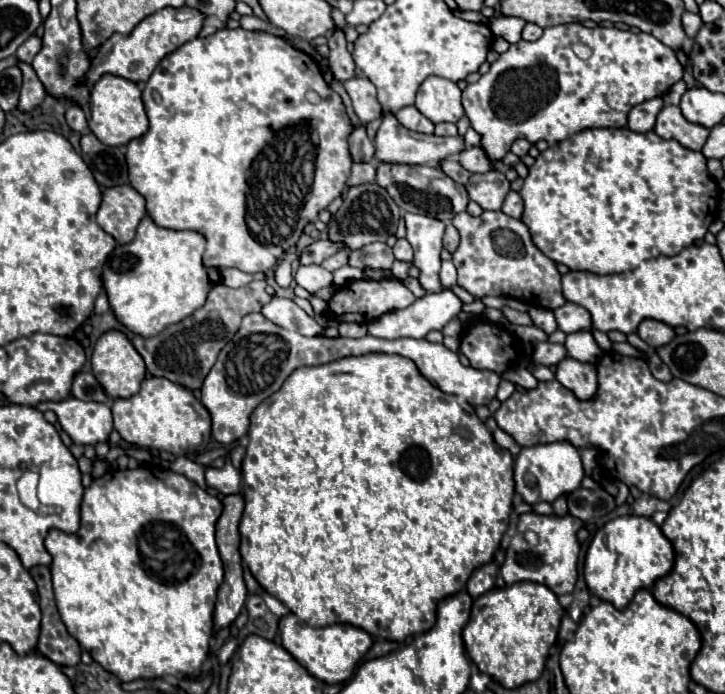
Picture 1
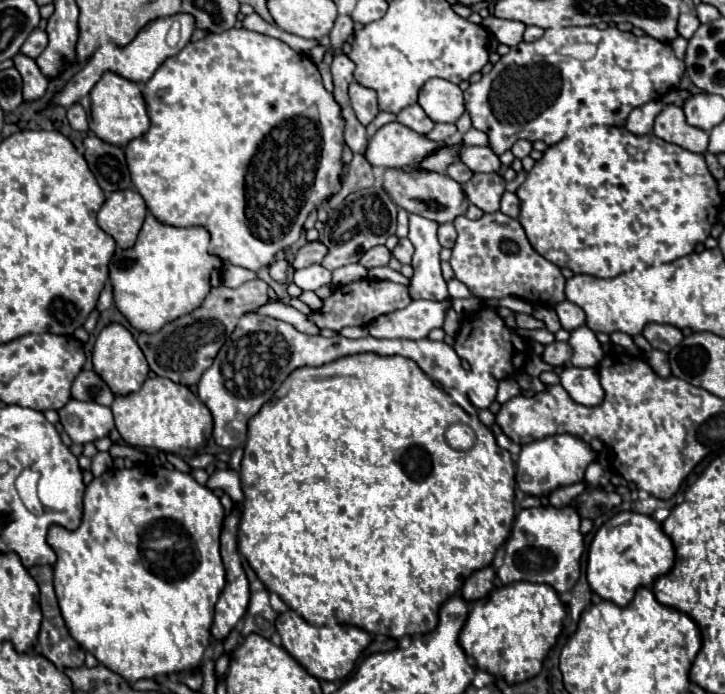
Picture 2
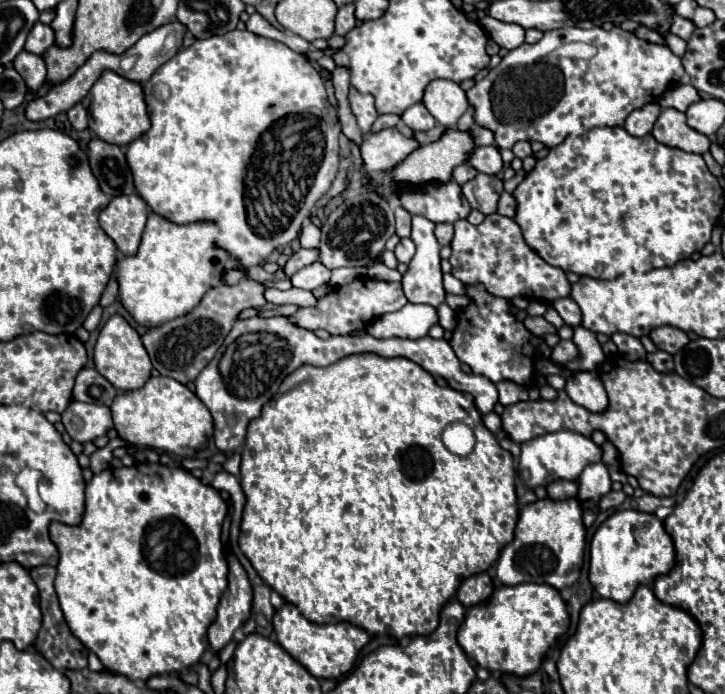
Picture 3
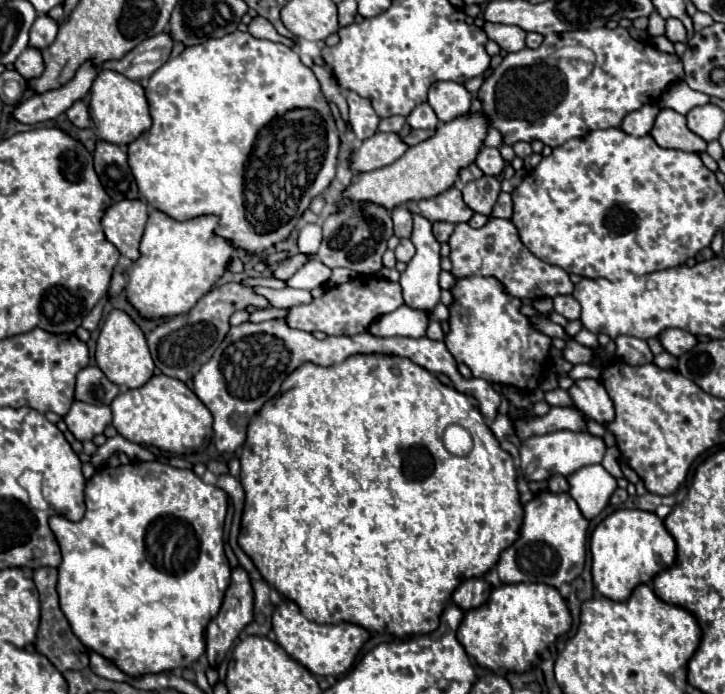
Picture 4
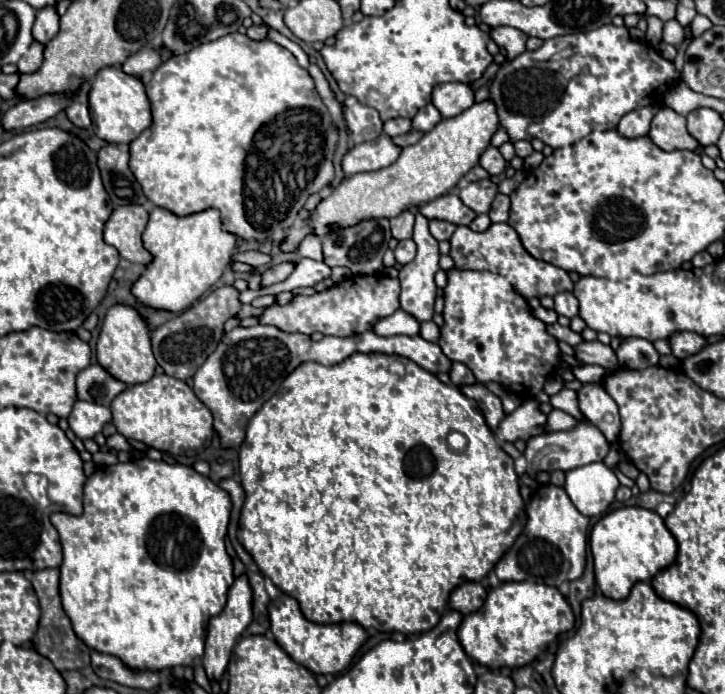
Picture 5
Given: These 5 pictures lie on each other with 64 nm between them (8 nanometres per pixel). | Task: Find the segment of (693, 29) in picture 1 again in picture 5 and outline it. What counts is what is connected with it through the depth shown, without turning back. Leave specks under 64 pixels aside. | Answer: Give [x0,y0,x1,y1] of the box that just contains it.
[662,20,684,46]

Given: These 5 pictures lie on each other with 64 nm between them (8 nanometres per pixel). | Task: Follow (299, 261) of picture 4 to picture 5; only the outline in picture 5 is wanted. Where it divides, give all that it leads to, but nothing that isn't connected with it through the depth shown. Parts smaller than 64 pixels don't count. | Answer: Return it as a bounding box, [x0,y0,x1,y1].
[262,264,294,286]

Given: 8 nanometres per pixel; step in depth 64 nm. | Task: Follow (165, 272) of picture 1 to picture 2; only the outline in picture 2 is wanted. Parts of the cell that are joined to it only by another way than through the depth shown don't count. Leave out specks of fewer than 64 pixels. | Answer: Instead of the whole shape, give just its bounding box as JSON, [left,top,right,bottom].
[110,216,224,332]

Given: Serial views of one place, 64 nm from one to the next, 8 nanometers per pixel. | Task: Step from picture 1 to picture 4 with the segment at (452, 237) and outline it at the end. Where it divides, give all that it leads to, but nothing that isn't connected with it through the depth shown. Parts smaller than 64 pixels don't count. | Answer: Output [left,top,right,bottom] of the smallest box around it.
[432,222,454,242]

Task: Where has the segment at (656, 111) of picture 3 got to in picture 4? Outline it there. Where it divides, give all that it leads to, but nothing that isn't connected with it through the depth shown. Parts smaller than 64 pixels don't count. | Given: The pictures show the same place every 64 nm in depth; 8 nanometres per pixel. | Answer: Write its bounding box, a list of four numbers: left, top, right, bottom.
[620,104,660,136]

